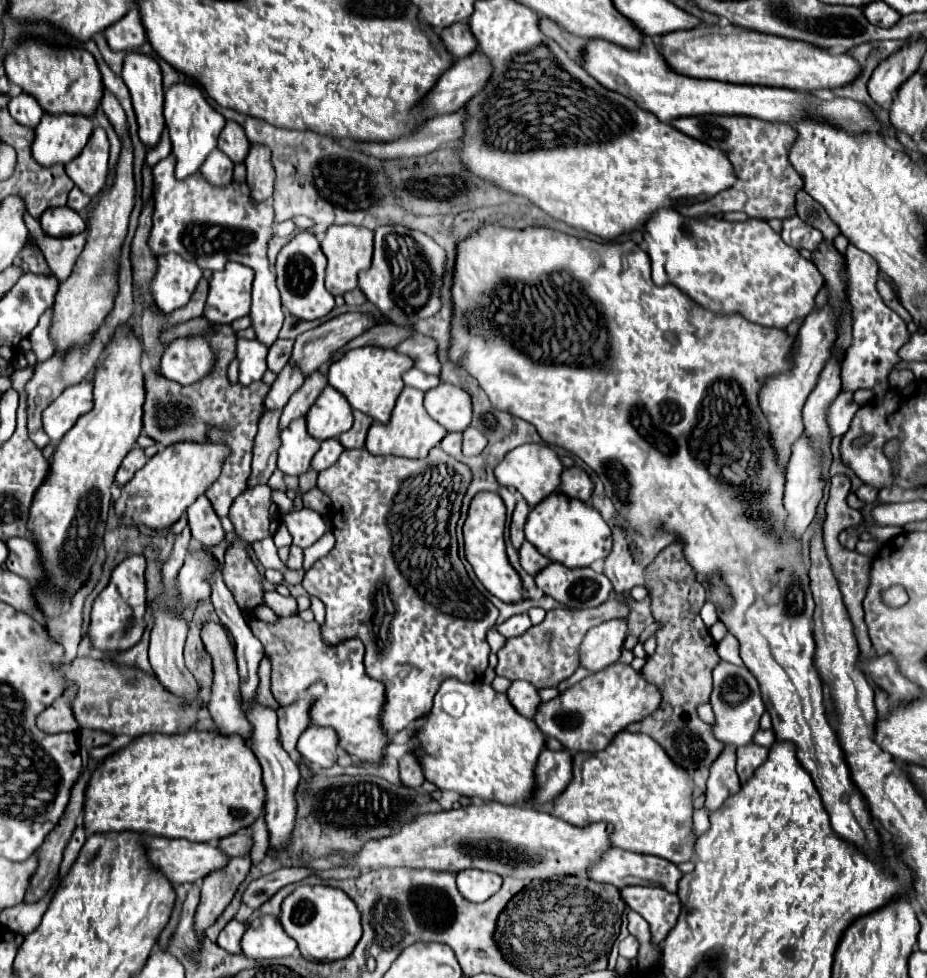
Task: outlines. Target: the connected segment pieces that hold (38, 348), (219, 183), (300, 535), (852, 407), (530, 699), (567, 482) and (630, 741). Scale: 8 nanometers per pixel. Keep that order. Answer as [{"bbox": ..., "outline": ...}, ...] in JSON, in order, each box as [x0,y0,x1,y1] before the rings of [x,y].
[{"bbox":[29,308,55,362],"outline":[[[47,308],[45,314],[41,316],[39,324],[35,326],[35,330],[29,336],[33,352],[37,354],[37,362],[47,360],[49,356],[55,354],[55,342],[51,338],[51,324],[53,324],[53,308]]]},{"bbox":[201,152,233,188],"outline":[[[213,152],[209,160],[201,166],[201,176],[215,188],[223,188],[233,180],[233,162],[221,152]]]},{"bbox":[283,508,329,548],"outline":[[[307,508],[287,514],[283,518],[283,524],[289,528],[289,534],[293,536],[293,544],[297,544],[299,548],[309,548],[329,530],[323,516]]]},{"bbox":[827,392,859,438],"outline":[[[840,392],[835,402],[827,409],[827,421],[832,438],[841,437],[849,430],[849,424],[857,410],[859,410],[859,404],[853,402],[853,394]]]},{"bbox":[507,680,541,718],"outline":[[[525,680],[511,682],[511,686],[507,690],[507,698],[513,704],[513,708],[527,718],[533,718],[533,714],[537,712],[537,706],[541,702],[537,688],[533,688],[533,684],[529,684]]]},{"bbox":[559,466,593,502],"outline":[[[573,466],[573,468],[563,470],[559,492],[569,498],[577,498],[577,500],[587,502],[593,492],[593,484],[591,484],[589,476],[579,466]]]},{"bbox":[551,732,693,864],"outline":[[[619,732],[611,744],[597,754],[573,754],[573,780],[551,802],[551,814],[573,824],[613,824],[611,846],[663,856],[673,864],[693,858],[693,782],[683,768],[665,756],[665,750],[645,734]]]}]

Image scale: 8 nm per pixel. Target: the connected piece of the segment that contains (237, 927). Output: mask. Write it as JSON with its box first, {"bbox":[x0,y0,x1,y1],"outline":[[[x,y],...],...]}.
{"bbox":[217,920,245,954],"outline":[[[231,920],[231,922],[221,930],[217,944],[219,944],[221,948],[225,948],[229,954],[241,954],[239,940],[241,940],[243,932],[245,932],[245,926],[243,926],[241,922],[237,922],[237,920]]]}

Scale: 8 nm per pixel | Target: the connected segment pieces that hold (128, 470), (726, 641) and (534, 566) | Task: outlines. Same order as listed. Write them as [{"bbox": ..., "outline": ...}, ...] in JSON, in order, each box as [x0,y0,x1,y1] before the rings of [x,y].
[{"bbox":[115,448,147,486],"outline":[[[133,448],[133,450],[125,456],[125,460],[121,462],[121,466],[119,466],[117,474],[115,474],[115,482],[117,482],[119,486],[125,486],[125,484],[131,480],[131,476],[133,476],[141,466],[145,466],[145,462],[147,462],[147,458],[145,458],[143,450],[141,450],[141,448]]]},{"bbox":[717,634,743,666],"outline":[[[727,634],[719,644],[717,644],[717,654],[721,660],[743,666],[743,660],[739,658],[739,640],[733,634]]]},{"bbox":[519,542,549,576],"outline":[[[523,542],[521,550],[519,550],[519,558],[521,558],[521,566],[525,572],[529,572],[531,576],[535,576],[541,568],[545,568],[549,564],[549,558],[543,556],[531,542]]]}]

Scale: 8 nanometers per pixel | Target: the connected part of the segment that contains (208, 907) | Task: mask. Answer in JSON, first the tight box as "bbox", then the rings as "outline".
{"bbox":[197,854,251,932],"outline":[[[251,854],[229,858],[225,868],[219,868],[203,878],[201,886],[201,908],[197,908],[197,932],[205,932],[207,926],[211,926],[219,914],[225,910],[225,906],[231,902],[233,894],[237,892],[237,886],[245,880],[251,868]]]}

